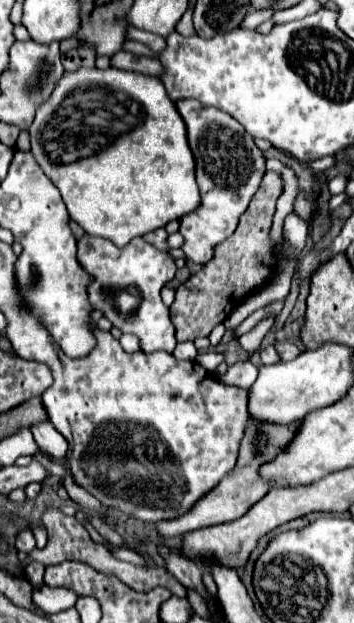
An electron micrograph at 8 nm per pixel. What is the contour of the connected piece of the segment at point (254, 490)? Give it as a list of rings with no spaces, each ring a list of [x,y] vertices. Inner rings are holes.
[[[249,418],[247,426],[245,426],[245,436],[241,438],[237,466],[221,480],[221,484],[217,488],[213,488],[205,498],[201,498],[185,516],[181,516],[177,520],[159,522],[157,524],[159,534],[163,538],[173,538],[173,536],[183,536],[183,534],[199,530],[199,528],[225,524],[225,522],[233,522],[233,520],[241,518],[241,514],[245,514],[253,504],[257,504],[257,500],[261,500],[261,496],[265,496],[265,492],[269,492],[273,486],[273,484],[269,484],[269,480],[261,480],[261,476],[259,476],[261,464],[265,464],[265,460],[271,460],[273,456],[277,456],[277,452],[281,448],[285,448],[285,444],[289,444],[289,440],[293,440],[293,432],[297,432],[299,424],[301,422],[293,422],[291,426],[261,424],[253,418]]]

